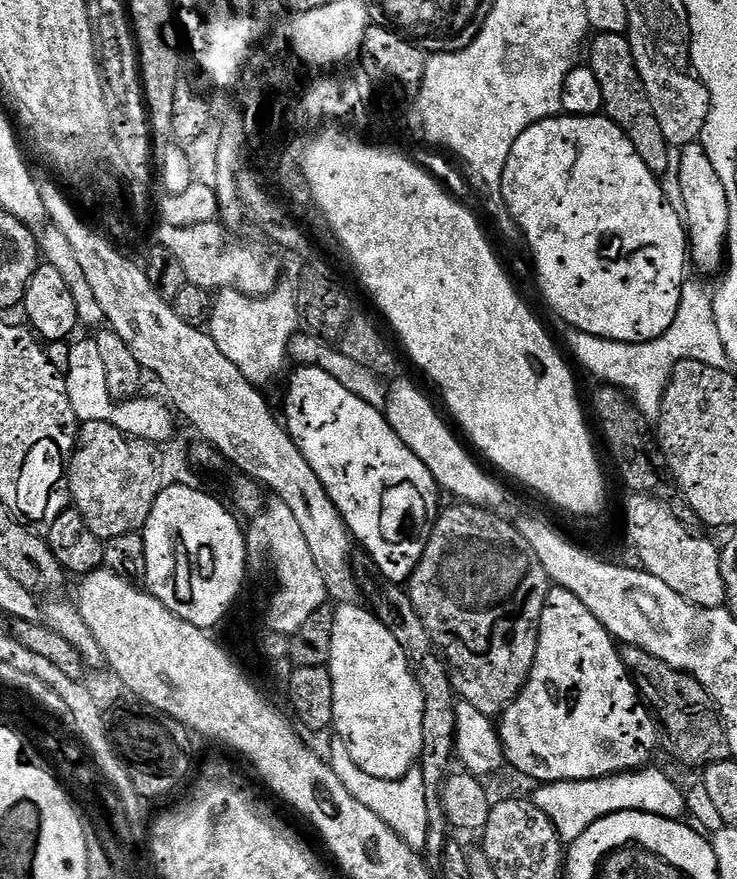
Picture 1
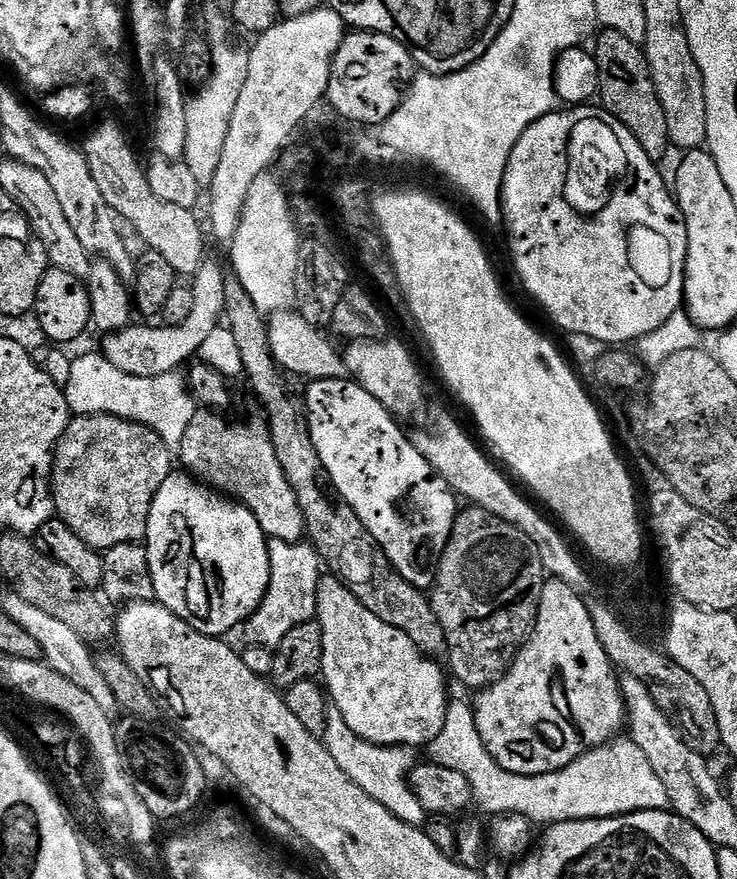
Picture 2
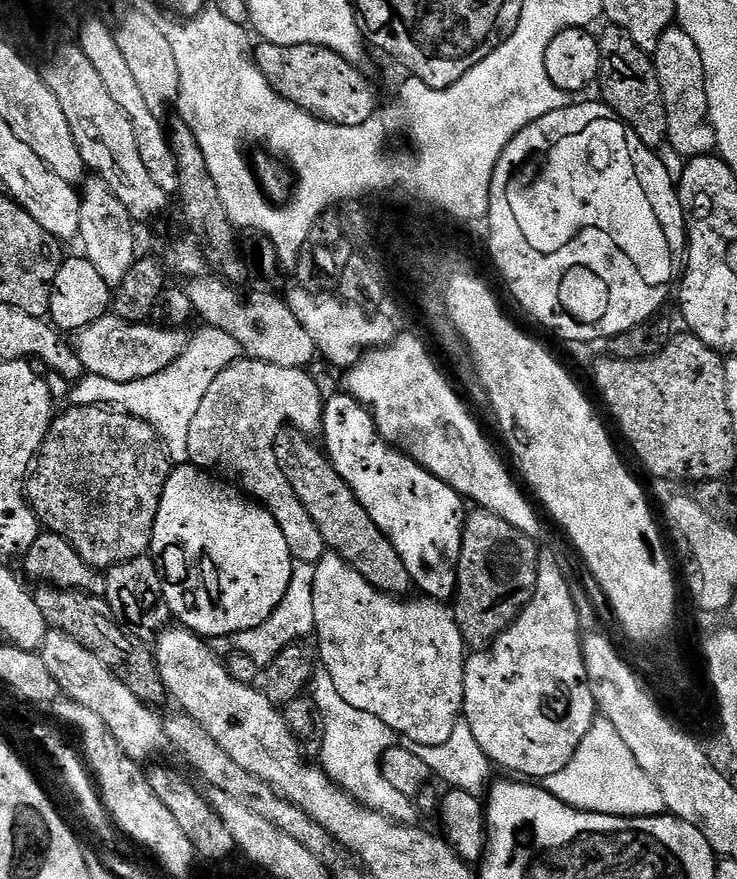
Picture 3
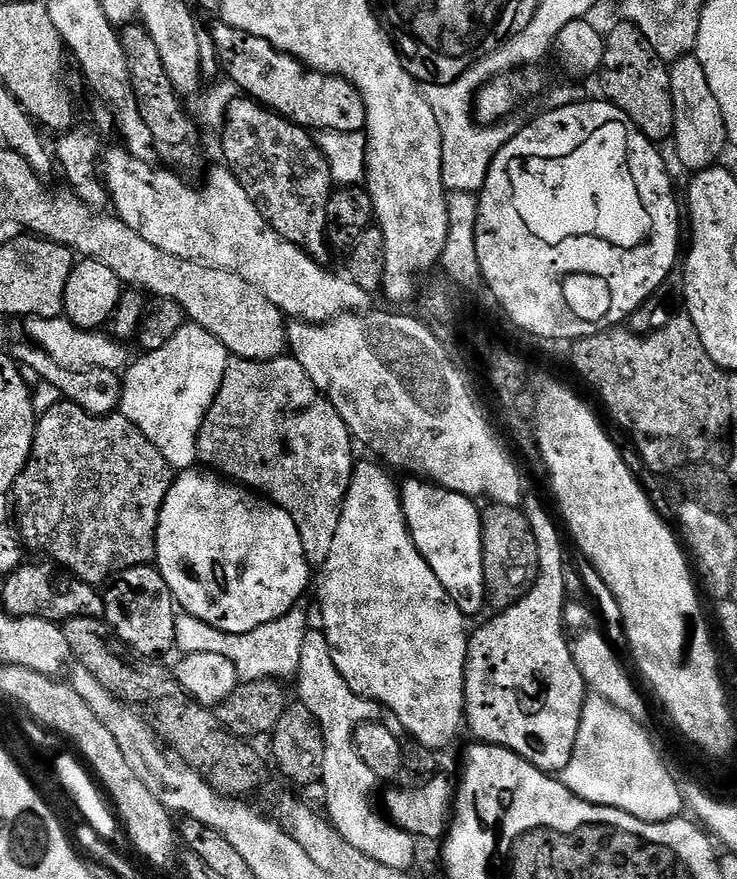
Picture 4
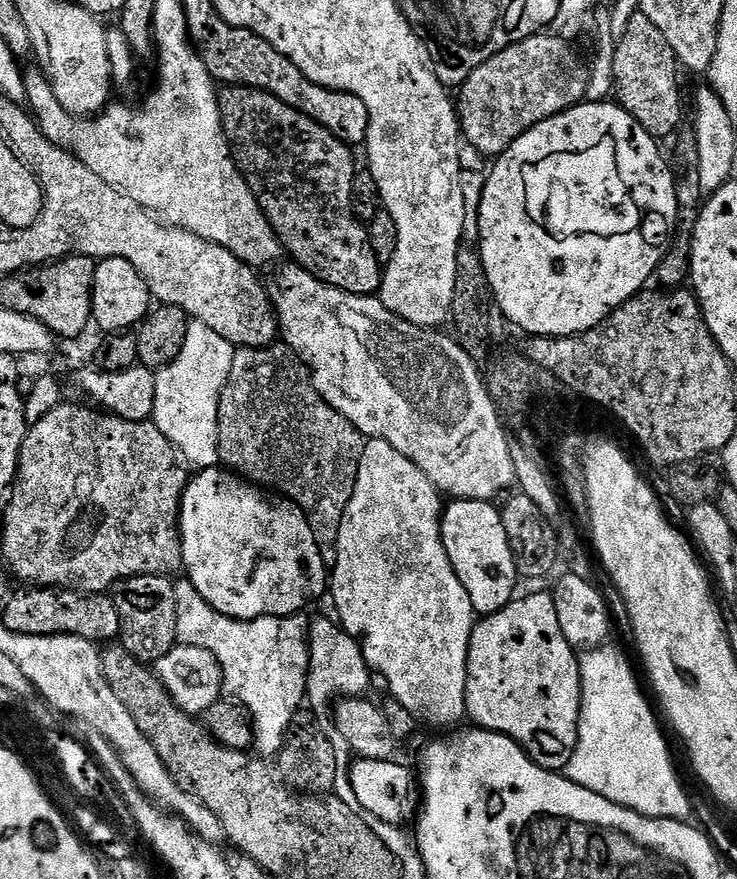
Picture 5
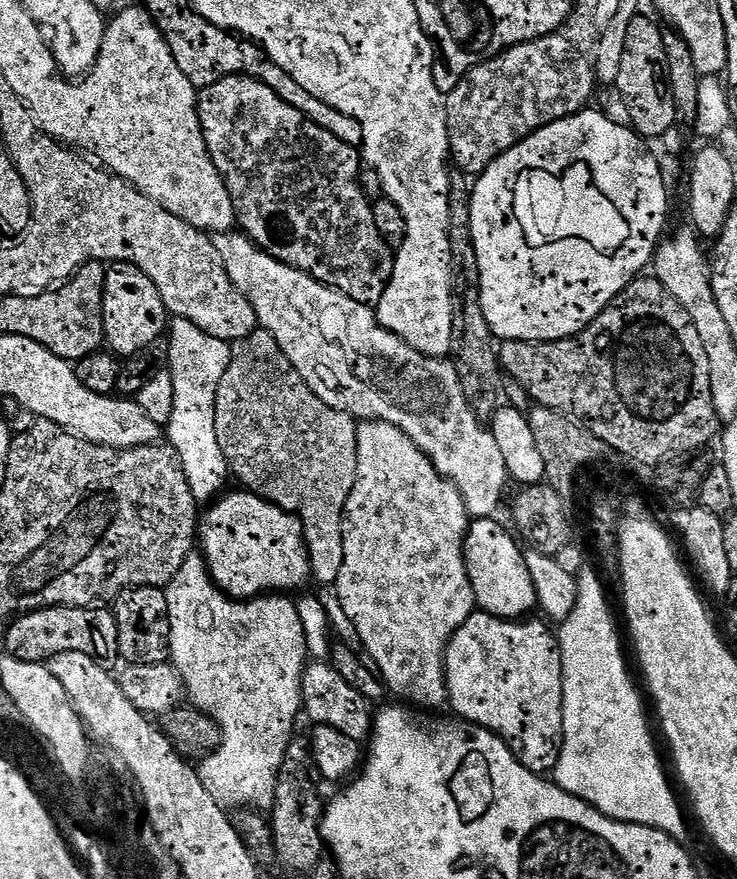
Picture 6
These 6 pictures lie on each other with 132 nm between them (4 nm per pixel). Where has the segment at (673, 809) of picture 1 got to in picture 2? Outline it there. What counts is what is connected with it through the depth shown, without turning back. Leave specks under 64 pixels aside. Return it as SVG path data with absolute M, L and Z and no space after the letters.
M453 699L448 706L446 722L442 730L426 745L427 759L433 764L461 773L470 784L472 804L482 811L489 812L489 817L498 815L524 815L536 826L551 826L567 820L605 820L608 816L626 816L629 812L659 812L669 807L666 786L654 774L650 758L630 738L617 738L600 747L591 747L564 769L554 773L523 776L508 773L487 752L482 737L475 725L475 710L467 700Z

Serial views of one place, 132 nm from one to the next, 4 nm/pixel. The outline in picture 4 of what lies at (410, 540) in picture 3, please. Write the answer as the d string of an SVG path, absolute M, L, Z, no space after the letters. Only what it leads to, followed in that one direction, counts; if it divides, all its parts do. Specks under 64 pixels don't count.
M408 478L400 488L400 505L404 507L404 518L416 549L426 558L430 570L442 582L450 598L460 607L465 617L472 618L484 608L486 589L484 587L484 521L481 509L476 509L477 501L460 492L451 492L423 478Z

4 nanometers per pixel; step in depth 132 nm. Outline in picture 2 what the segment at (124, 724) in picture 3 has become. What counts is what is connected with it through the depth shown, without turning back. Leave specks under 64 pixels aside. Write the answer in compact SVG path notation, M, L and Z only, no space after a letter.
M9 591L7 595L8 597L2 600L2 607L6 610L6 614L10 614L10 618L14 618L14 622L18 622L34 638L38 638L38 646L42 646L44 655L43 662L58 674L70 679L79 689L86 690L86 693L90 694L104 711L109 714L115 713L118 708L116 698L110 692L110 686L106 686L106 678L102 678L102 670L98 670L90 645L82 638L78 638L78 634L74 634L74 630L70 630L70 626L64 625L59 618L46 614L46 610L38 610L38 606L26 602L26 598L22 598L16 592Z

